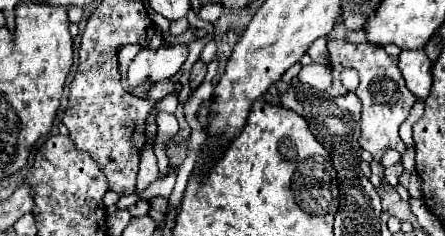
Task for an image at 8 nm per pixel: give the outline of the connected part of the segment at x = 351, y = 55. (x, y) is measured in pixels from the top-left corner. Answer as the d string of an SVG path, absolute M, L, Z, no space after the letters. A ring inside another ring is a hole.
M329 39L327 41L327 49L329 49L329 63L331 63L331 77L333 83L327 89L327 93L331 97L339 97L345 95L347 89L341 85L339 73L345 67L353 67L359 71L361 83L355 91L355 95L361 99L363 103L363 119L361 119L361 147L365 151L369 151L373 155L375 161L381 161L385 151L395 149L401 155L405 153L405 145L399 137L399 127L401 123L407 119L413 103L415 103L415 95L411 95L411 91L407 91L403 75L397 67L397 59L389 57L383 47L379 45L369 45L369 43L351 43L347 39Z

